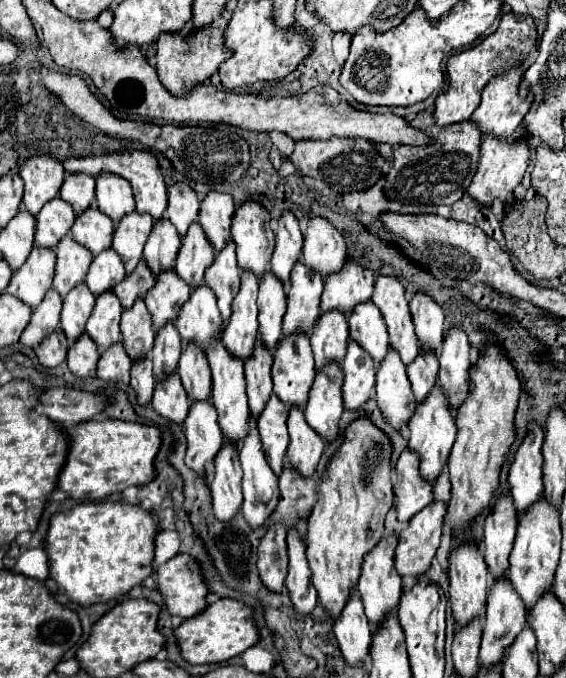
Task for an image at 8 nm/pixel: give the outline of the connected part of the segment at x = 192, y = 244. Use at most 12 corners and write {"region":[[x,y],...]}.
{"region":[[195,222],[183,236],[175,272],[197,290],[215,252]]}

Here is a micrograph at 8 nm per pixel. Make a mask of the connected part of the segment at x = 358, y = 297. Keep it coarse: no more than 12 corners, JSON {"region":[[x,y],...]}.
{"region":[[347,260],[325,280],[321,312],[351,314],[369,302],[371,270]]}

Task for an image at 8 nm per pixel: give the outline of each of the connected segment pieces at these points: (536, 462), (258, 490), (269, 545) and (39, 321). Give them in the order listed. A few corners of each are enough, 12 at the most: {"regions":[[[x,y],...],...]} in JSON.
{"regions":[[[543,430],[531,432],[509,470],[517,516],[543,496]],[[255,420],[239,452],[243,516],[259,530],[279,502]],[[271,526],[259,544],[259,576],[281,594],[287,576],[285,528]],[[51,290],[21,334],[39,346],[59,328],[61,296]]]}

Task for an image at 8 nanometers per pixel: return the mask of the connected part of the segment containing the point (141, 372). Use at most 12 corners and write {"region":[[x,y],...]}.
{"region":[[151,360],[131,368],[139,406],[149,406],[155,390]]}

